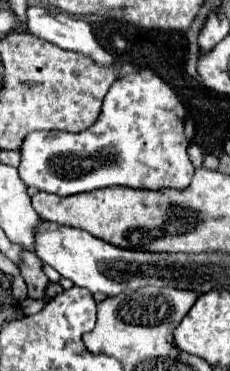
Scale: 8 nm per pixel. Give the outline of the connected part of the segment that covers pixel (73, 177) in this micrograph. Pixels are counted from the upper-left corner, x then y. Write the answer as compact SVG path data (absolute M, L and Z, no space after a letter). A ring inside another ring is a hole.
M151 70L117 78L105 94L105 112L83 132L33 132L21 146L19 176L27 186L71 196L107 186L185 190L193 178L187 146L193 122L187 118L177 94Z

